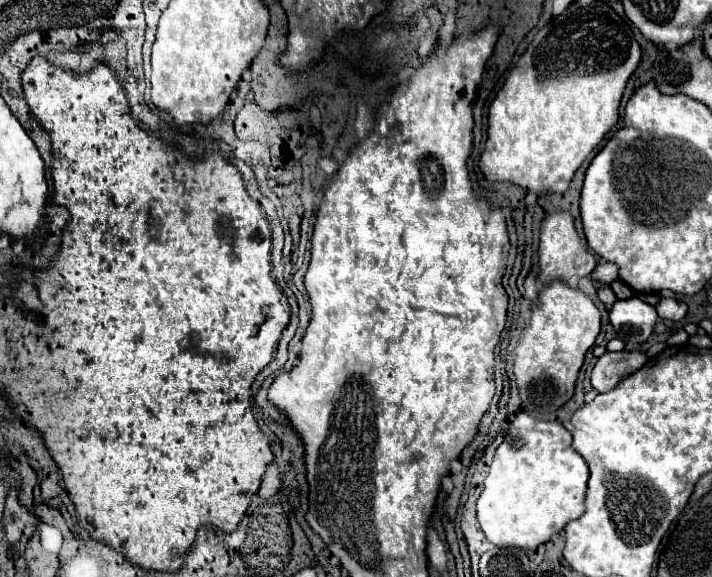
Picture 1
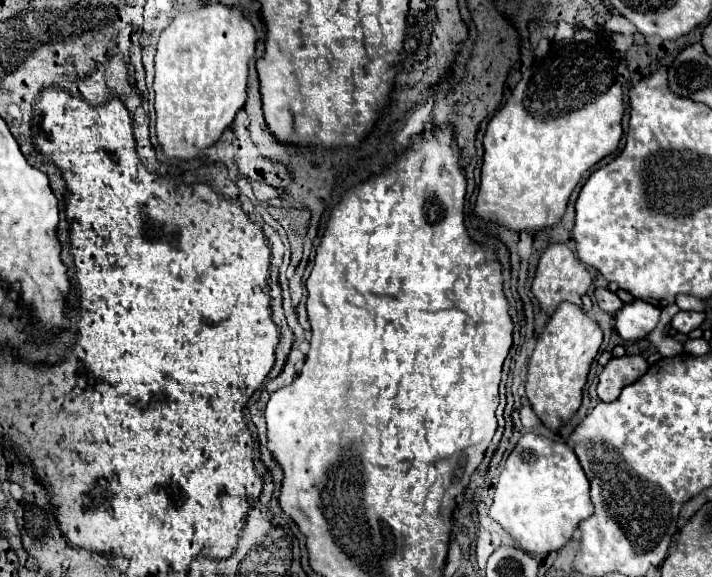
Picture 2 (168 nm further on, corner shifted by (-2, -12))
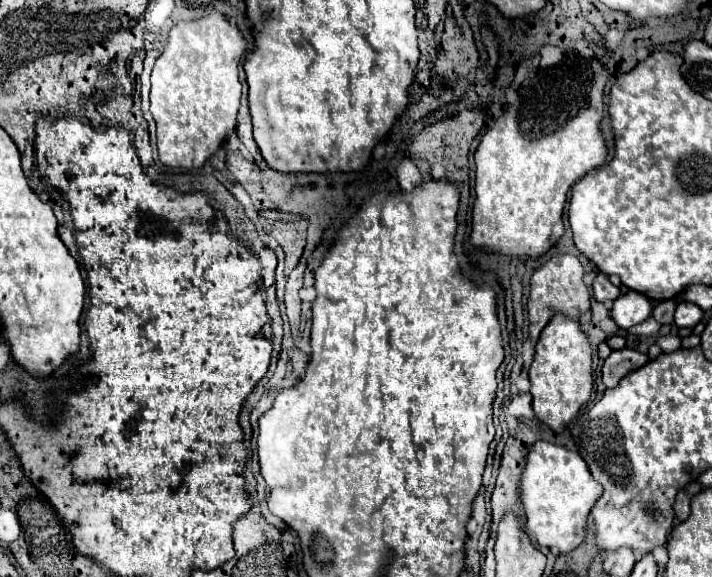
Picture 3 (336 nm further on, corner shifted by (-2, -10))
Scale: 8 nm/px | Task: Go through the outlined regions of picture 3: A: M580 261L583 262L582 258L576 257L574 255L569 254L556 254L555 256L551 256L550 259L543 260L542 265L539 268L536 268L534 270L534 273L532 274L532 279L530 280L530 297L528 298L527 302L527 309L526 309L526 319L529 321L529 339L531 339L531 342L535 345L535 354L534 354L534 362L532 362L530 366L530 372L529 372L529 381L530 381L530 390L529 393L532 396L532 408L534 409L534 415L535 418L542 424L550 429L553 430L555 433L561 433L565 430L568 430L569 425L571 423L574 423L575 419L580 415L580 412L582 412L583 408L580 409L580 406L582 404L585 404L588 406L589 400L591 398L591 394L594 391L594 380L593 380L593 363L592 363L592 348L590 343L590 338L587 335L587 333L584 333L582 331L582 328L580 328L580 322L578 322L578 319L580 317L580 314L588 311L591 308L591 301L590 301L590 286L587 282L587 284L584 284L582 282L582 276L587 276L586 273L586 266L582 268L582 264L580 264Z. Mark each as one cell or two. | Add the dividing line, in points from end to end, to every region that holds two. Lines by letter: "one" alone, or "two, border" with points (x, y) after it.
A: two, border (577, 319), (561, 312), (556, 313), (545, 324), (534, 344)

